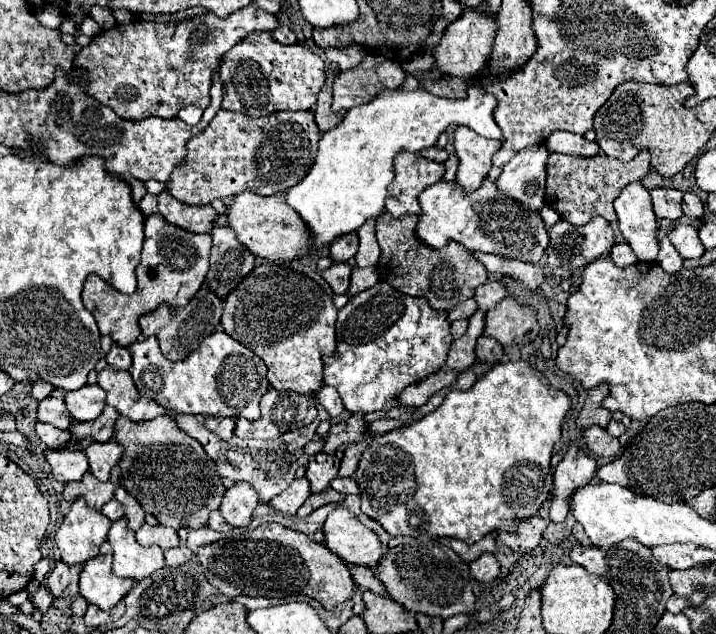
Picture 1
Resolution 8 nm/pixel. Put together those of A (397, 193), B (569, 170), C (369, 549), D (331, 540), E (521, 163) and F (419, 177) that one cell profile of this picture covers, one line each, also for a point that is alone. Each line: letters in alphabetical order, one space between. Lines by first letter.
A F
B
C D
E

